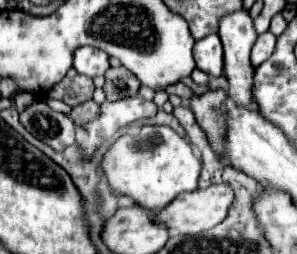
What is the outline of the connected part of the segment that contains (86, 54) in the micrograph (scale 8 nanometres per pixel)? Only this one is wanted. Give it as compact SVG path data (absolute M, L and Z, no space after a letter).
M78 47L74 51L74 69L82 75L96 77L108 69L108 55L96 47Z

